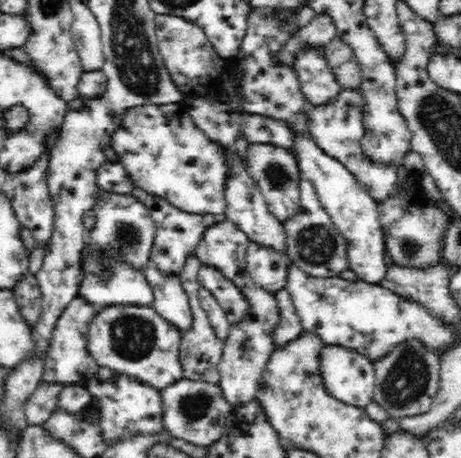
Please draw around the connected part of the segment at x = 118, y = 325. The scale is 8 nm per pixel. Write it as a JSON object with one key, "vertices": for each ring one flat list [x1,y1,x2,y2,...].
{"vertices":[[112,302,101,306,85,323,85,350,99,366,109,367,161,390,181,380,177,361,182,333,149,305]]}

